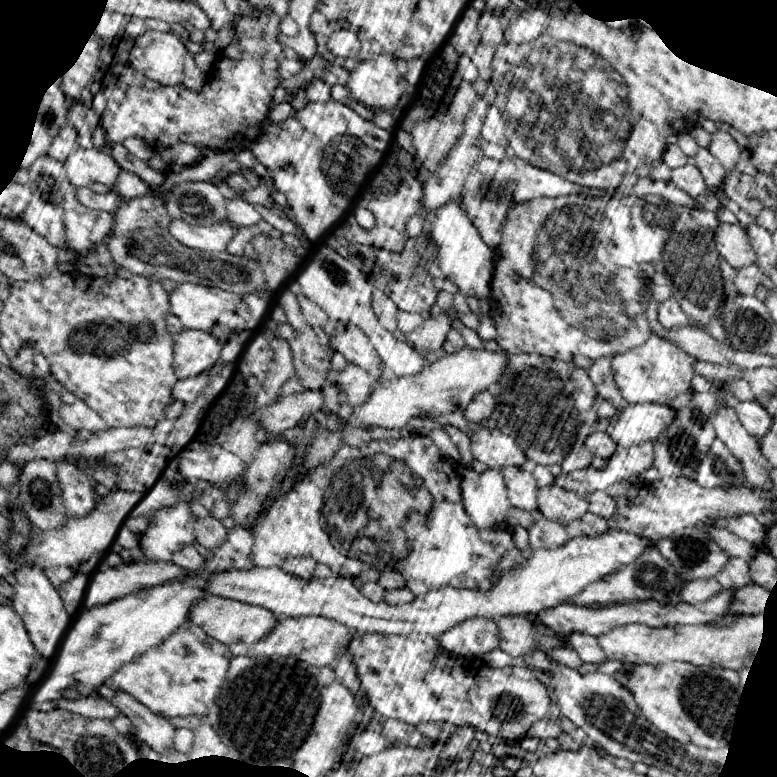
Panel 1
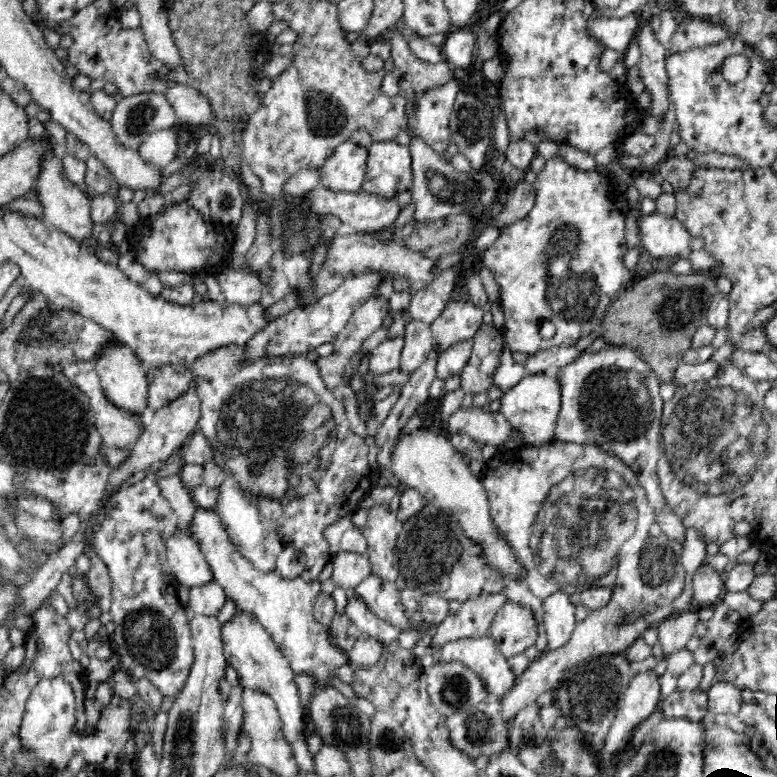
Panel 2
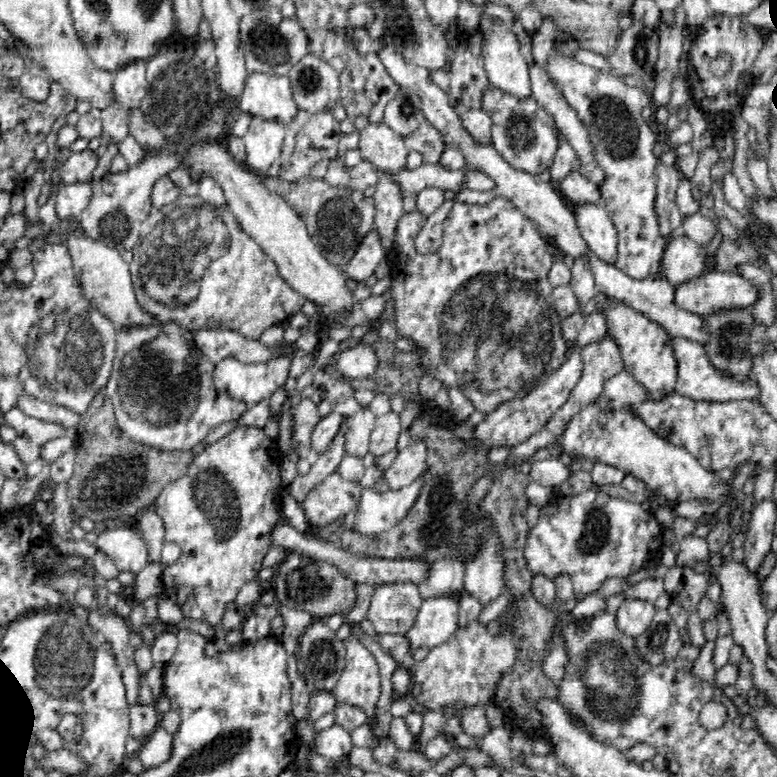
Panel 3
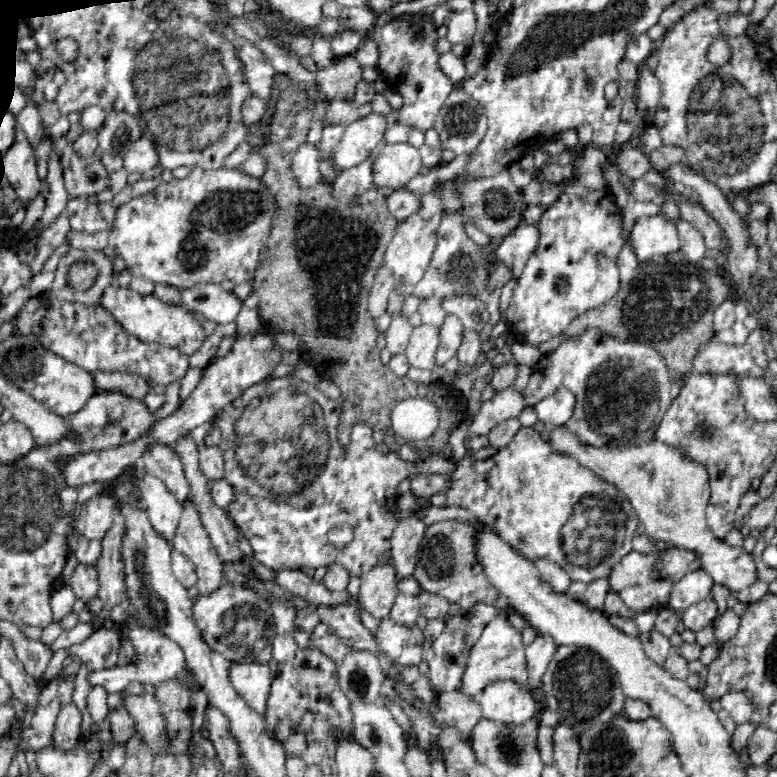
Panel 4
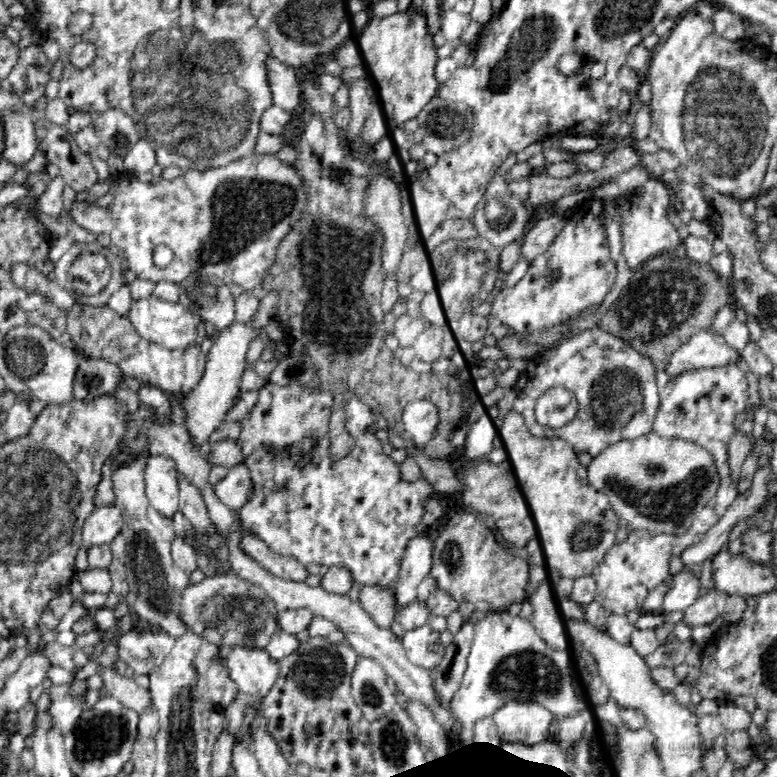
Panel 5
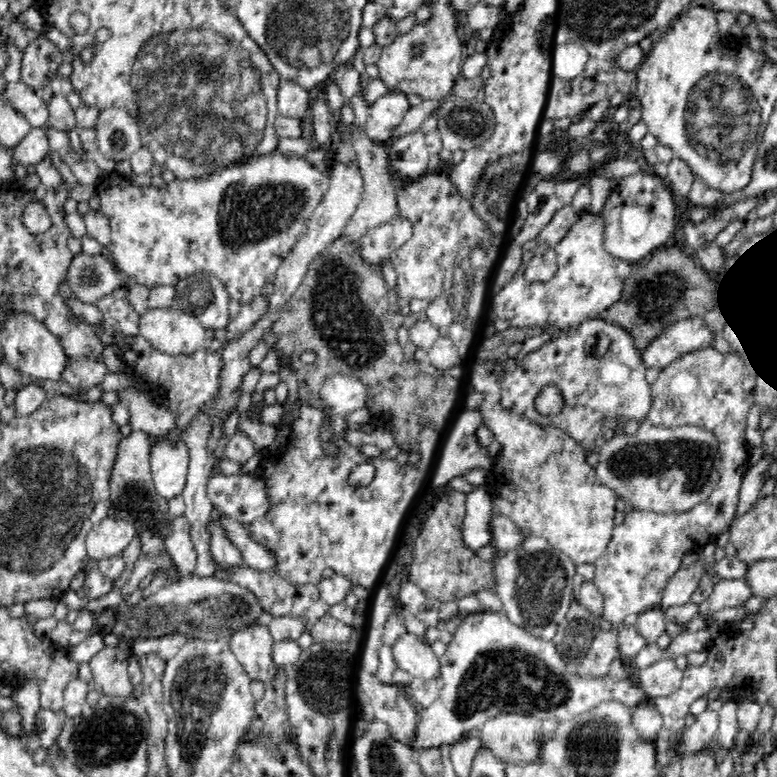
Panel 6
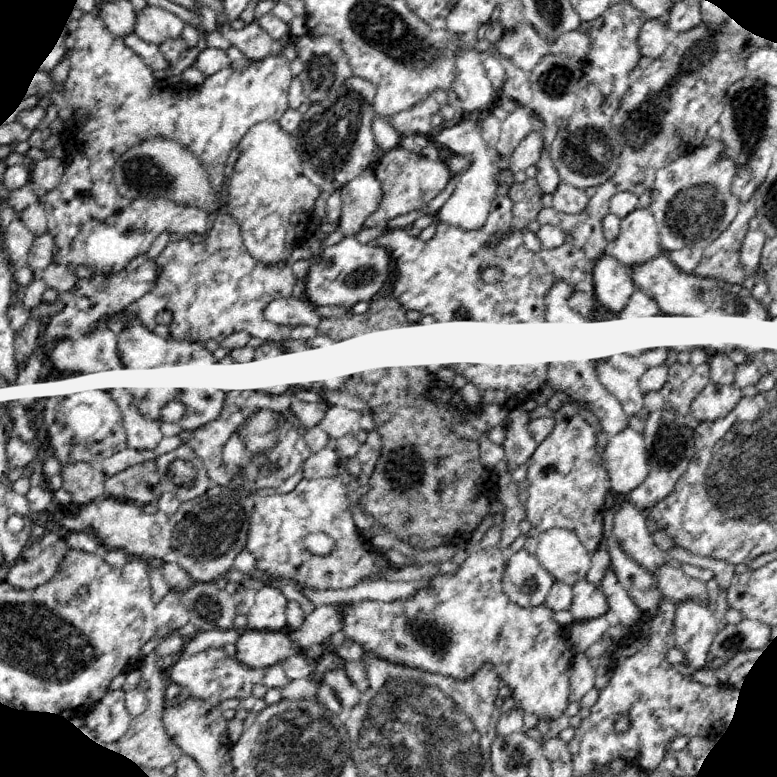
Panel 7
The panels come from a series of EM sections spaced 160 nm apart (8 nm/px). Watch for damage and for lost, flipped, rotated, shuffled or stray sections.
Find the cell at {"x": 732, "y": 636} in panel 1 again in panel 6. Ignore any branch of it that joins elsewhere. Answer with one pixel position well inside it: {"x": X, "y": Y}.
{"x": 252, "y": 645}

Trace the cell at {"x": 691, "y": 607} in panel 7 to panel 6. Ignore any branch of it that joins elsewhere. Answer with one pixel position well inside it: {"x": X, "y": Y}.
{"x": 29, "y": 347}

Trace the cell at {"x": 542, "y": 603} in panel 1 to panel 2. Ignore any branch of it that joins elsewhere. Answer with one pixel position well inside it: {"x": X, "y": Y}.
{"x": 285, "y": 607}

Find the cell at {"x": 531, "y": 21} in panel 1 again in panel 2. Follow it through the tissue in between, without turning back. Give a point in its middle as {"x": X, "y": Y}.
{"x": 760, "y": 367}

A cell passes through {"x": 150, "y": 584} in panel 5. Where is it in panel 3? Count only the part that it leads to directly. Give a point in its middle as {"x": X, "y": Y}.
{"x": 542, "y": 90}

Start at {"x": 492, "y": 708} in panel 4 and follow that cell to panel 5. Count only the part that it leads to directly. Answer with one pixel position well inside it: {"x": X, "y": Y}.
{"x": 524, "y": 723}

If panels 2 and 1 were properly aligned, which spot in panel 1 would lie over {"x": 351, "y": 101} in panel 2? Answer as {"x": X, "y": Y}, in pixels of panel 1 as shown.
{"x": 122, "y": 305}

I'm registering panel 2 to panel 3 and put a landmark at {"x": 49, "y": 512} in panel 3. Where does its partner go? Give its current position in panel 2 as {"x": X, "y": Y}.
{"x": 732, "y": 277}

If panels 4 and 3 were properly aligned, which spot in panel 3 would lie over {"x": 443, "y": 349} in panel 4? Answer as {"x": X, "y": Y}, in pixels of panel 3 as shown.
{"x": 335, "y": 430}

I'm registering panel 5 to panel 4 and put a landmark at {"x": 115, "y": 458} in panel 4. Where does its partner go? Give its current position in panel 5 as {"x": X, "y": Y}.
{"x": 119, "y": 457}

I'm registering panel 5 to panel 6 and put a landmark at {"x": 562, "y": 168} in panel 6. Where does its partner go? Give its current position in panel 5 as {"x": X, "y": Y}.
{"x": 568, "y": 173}

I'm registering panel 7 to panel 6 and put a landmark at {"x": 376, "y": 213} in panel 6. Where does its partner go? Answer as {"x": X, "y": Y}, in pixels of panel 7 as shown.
{"x": 329, "y": 571}

